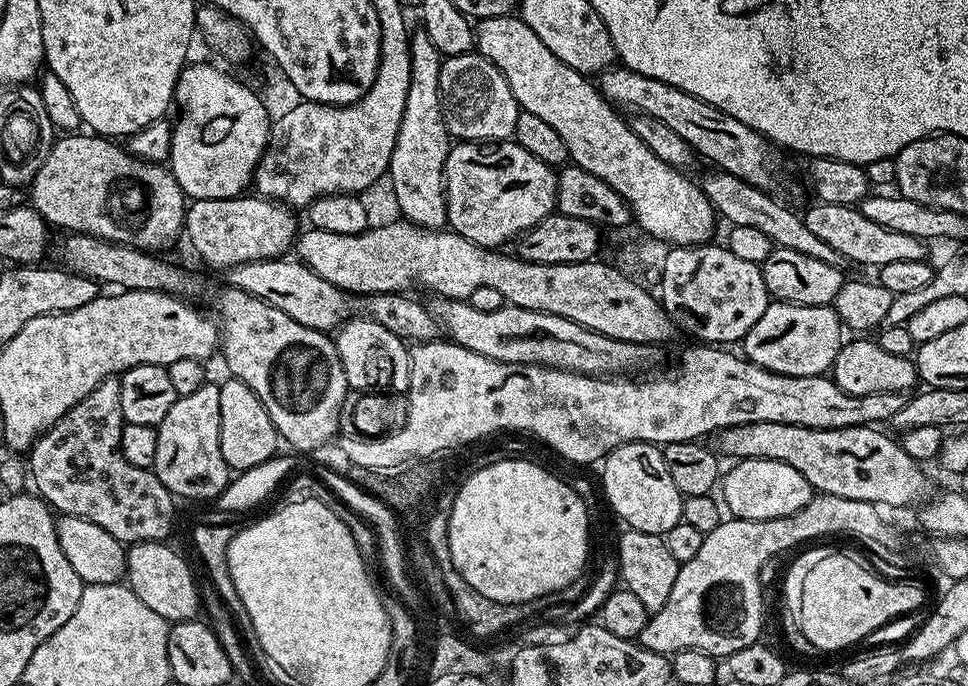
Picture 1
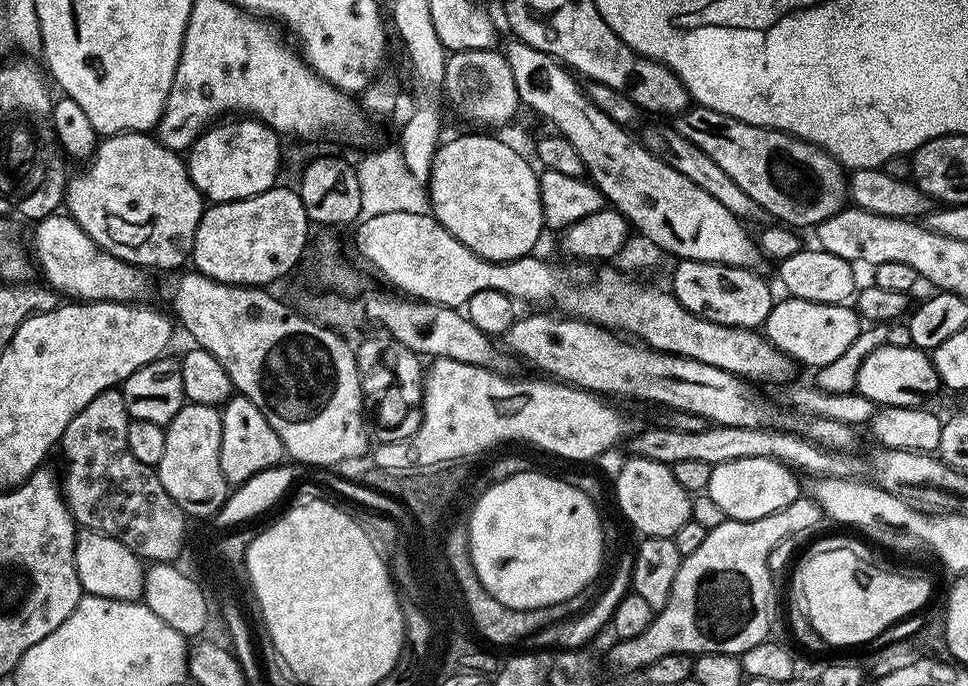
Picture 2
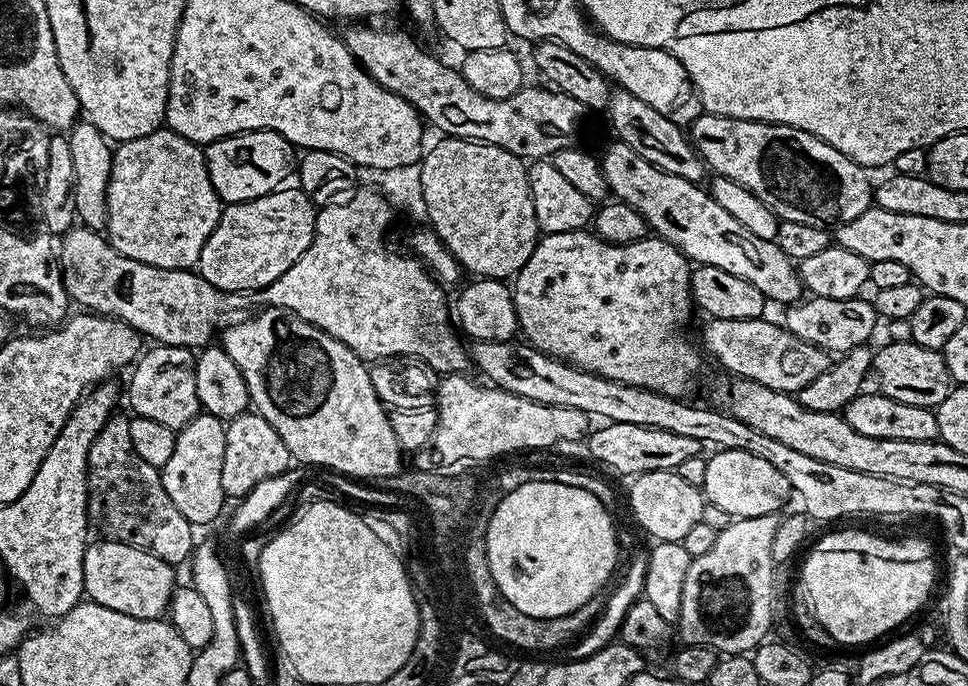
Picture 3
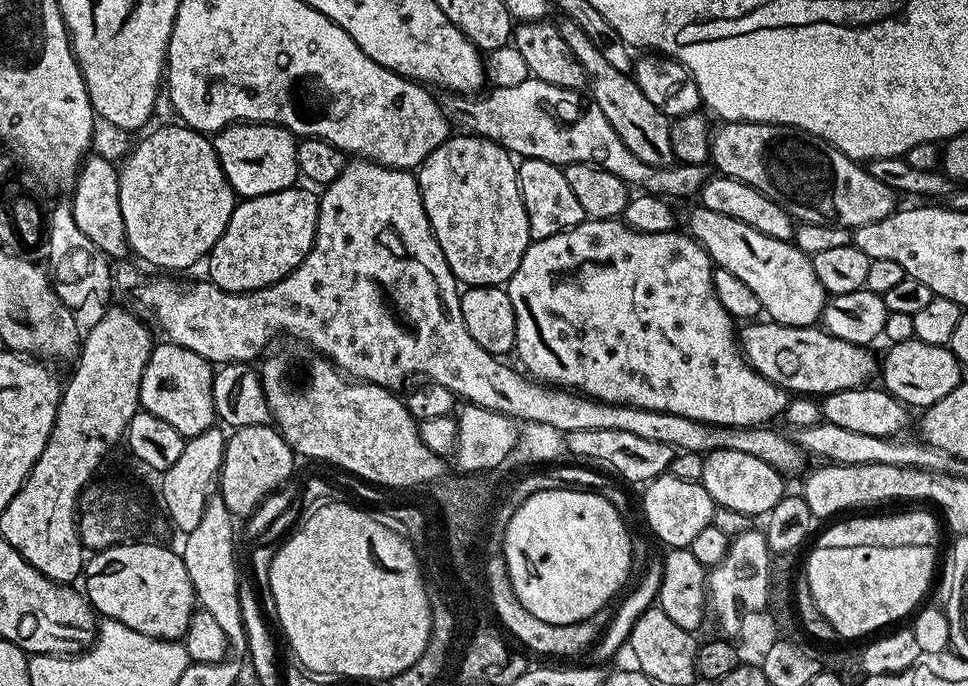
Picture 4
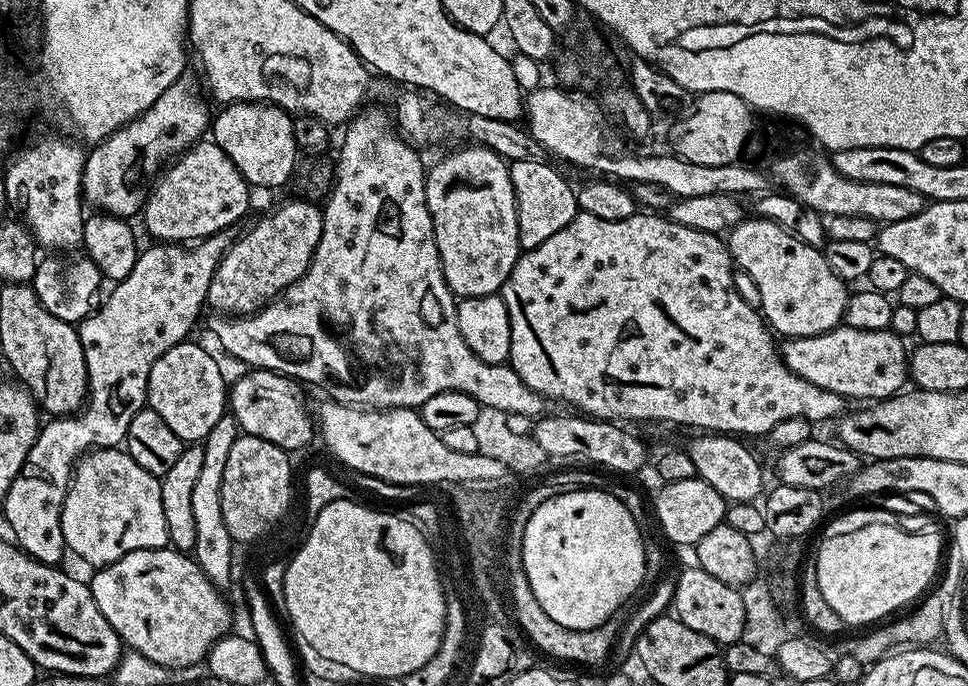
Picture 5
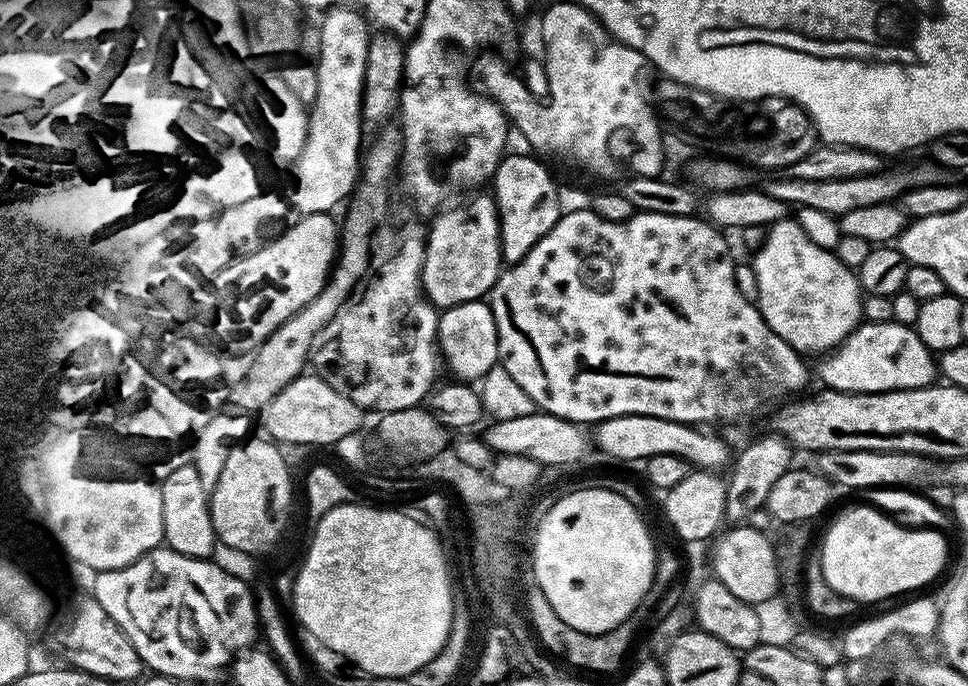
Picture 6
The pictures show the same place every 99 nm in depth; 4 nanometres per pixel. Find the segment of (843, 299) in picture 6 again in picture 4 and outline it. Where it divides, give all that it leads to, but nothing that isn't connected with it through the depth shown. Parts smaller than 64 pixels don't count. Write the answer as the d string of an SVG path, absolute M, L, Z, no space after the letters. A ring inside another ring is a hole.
M701 206L695 208L688 216L687 231L692 239L708 251L716 268L730 270L730 274L742 278L758 294L758 302L766 316L768 312L769 321L806 328L823 317L826 293L822 282L818 282L818 274L814 274L811 256L798 250L795 243L768 237L734 217L724 217Z

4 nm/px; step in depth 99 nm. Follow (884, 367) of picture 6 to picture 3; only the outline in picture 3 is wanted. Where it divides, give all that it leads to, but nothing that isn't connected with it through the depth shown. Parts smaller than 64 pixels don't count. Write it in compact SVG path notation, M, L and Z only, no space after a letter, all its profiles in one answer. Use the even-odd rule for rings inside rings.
M769 318L758 320L713 320L705 319L703 351L713 356L726 371L732 372L733 377L741 380L753 380L770 390L778 390L789 394L797 394L804 386L810 385L814 378L818 378L830 365L829 353L824 349L798 338L784 327L783 323L776 324Z

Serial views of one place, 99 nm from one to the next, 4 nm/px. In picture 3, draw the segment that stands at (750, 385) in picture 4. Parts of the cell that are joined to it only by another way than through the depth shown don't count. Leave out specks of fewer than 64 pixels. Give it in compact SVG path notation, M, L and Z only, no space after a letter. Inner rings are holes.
M588 230L550 232L541 235L537 239L534 254L530 254L526 266L522 266L522 270L517 272L514 277L512 301L516 304L516 318L519 331L522 333L522 336L524 332L523 339L539 350L539 352L545 352L548 356L555 356L558 360L567 360L569 364L576 368L593 372L602 378L610 378L614 382L622 382L630 386L642 386L646 390L652 390L658 394L675 396L677 398L687 397L689 395L687 392L691 390L692 383L695 382L696 375L700 372L701 356L698 348L698 353L696 353L695 346L684 337L684 327L687 326L692 312L694 313L692 270L693 265L688 257L683 256L668 240L645 238L629 244L611 244Z

